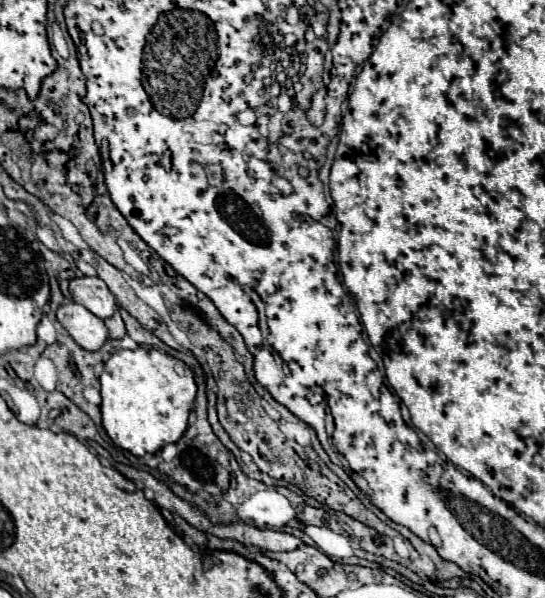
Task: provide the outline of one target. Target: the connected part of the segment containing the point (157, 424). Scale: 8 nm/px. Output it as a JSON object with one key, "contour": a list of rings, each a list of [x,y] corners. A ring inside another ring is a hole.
{"contour":[[[138,346],[136,350],[118,350],[104,364],[104,372],[100,374],[100,394],[102,394],[102,426],[110,440],[122,448],[132,452],[134,456],[144,456],[146,452],[154,454],[164,444],[178,442],[188,426],[188,414],[194,406],[196,398],[196,382],[192,370],[178,358],[162,354],[156,348]]]}

